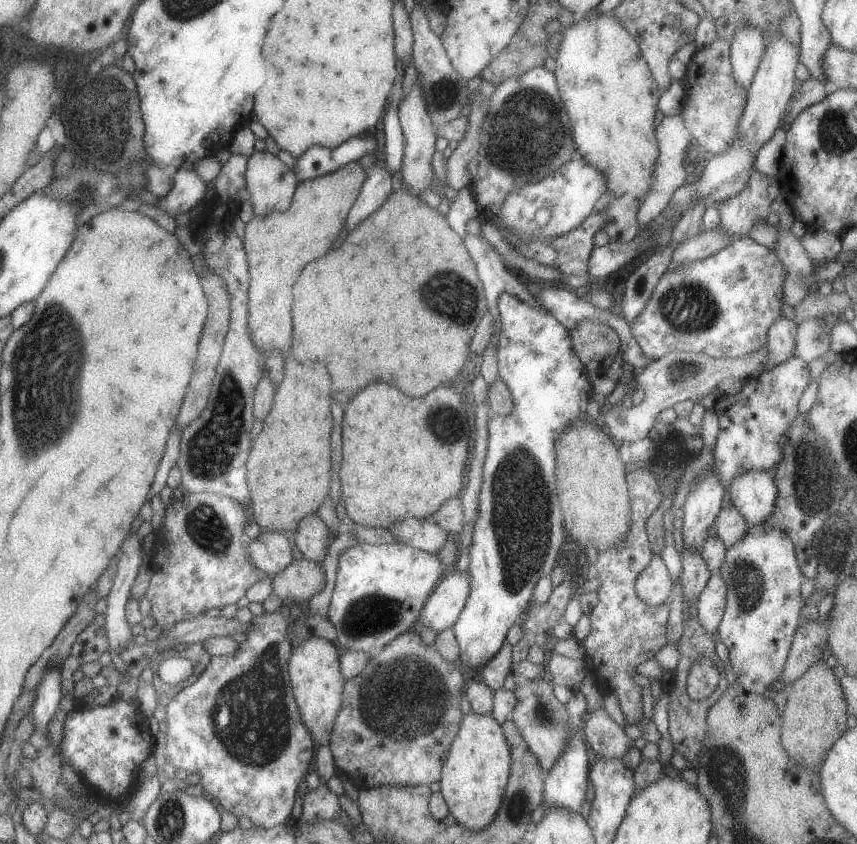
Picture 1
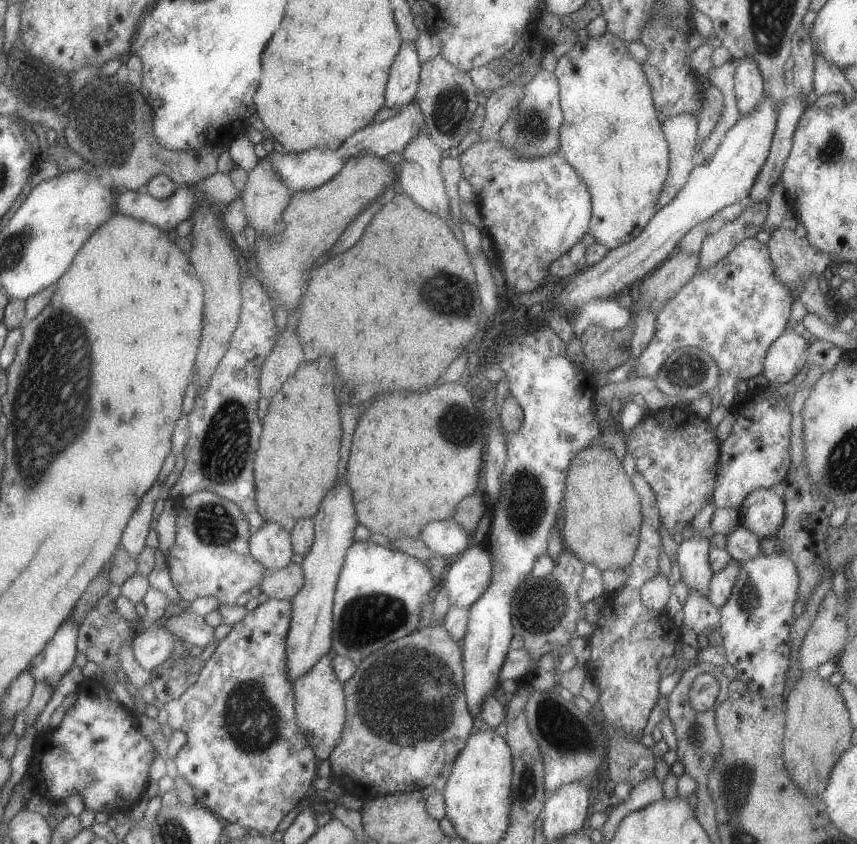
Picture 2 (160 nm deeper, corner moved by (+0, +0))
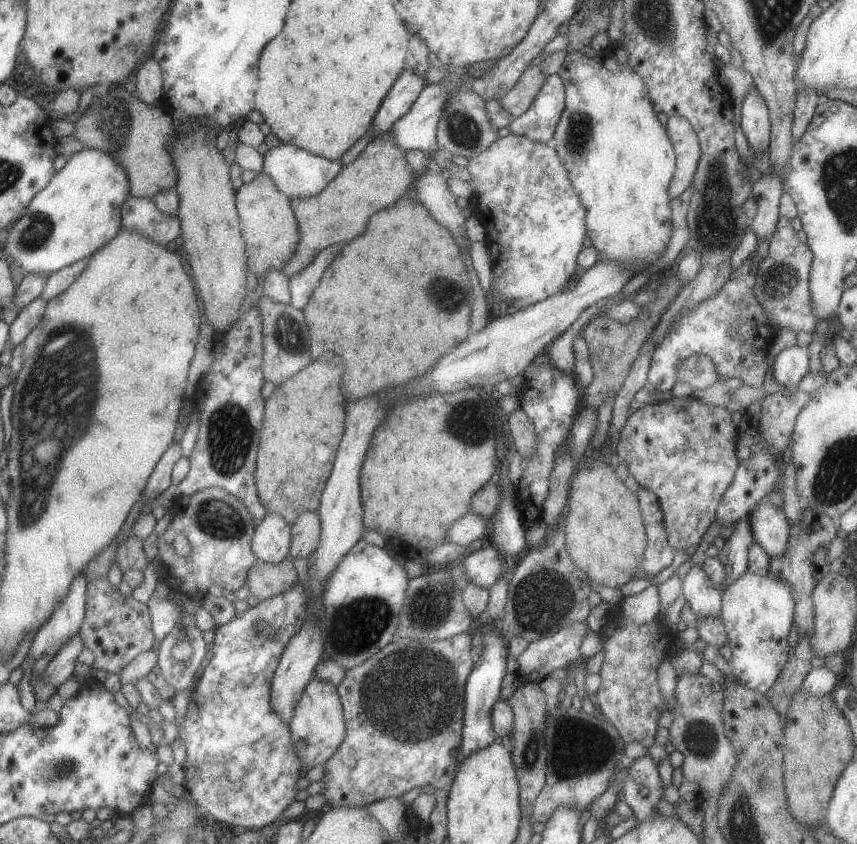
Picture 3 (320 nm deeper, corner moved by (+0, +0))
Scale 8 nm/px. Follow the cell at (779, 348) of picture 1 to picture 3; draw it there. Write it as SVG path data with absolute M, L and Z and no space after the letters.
M795 344L784 348L775 357L772 367L778 386L783 387L787 392L795 392L797 384L809 371L809 363L808 347L799 347Z

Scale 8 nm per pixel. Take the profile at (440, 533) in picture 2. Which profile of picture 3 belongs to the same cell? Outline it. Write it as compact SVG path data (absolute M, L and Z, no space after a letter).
M475 513L460 516L446 532L446 540L459 546L475 545L483 536L488 536L491 522Z

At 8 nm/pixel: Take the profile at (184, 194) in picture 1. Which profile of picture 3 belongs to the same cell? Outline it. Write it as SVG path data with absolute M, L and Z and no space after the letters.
M127 197L120 212L120 223L125 230L138 232L160 245L180 237L178 217L163 214L147 197Z

